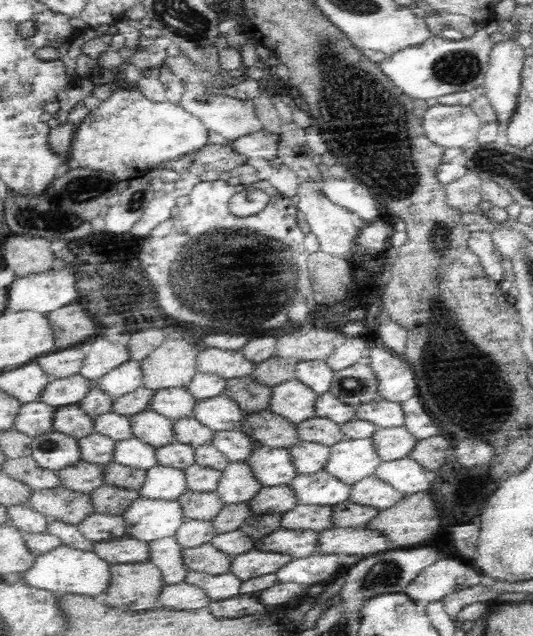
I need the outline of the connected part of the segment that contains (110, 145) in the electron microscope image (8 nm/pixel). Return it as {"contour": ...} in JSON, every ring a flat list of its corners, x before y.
{"contour":[[114,85,113,94,78,124,69,158,77,160,81,168,111,173,123,185,128,179,143,177,159,162,183,158,209,145,205,123,181,105,149,100,137,86]]}

